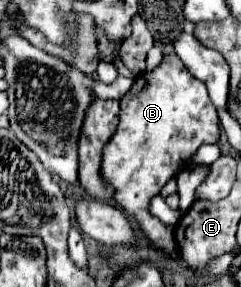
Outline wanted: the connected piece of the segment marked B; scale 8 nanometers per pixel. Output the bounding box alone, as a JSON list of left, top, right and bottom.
[102,54,220,258]

